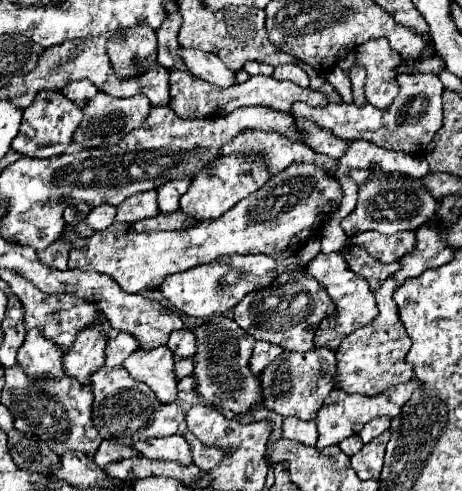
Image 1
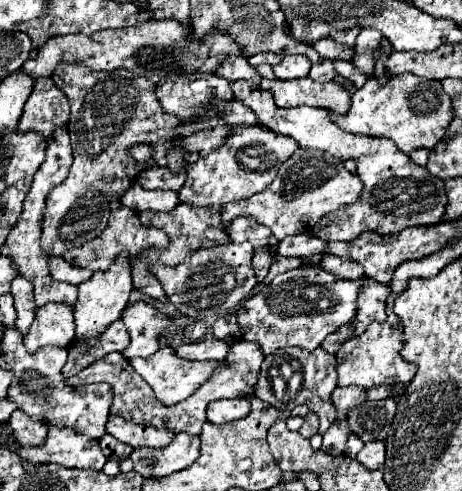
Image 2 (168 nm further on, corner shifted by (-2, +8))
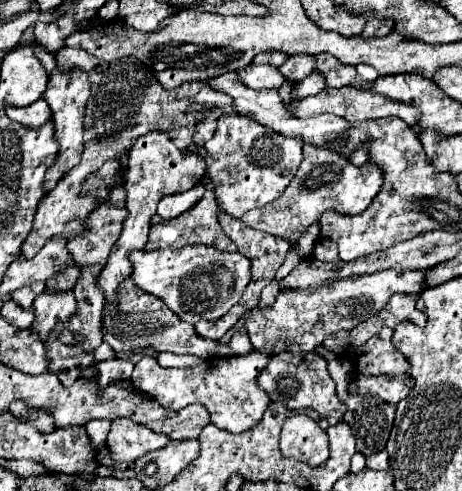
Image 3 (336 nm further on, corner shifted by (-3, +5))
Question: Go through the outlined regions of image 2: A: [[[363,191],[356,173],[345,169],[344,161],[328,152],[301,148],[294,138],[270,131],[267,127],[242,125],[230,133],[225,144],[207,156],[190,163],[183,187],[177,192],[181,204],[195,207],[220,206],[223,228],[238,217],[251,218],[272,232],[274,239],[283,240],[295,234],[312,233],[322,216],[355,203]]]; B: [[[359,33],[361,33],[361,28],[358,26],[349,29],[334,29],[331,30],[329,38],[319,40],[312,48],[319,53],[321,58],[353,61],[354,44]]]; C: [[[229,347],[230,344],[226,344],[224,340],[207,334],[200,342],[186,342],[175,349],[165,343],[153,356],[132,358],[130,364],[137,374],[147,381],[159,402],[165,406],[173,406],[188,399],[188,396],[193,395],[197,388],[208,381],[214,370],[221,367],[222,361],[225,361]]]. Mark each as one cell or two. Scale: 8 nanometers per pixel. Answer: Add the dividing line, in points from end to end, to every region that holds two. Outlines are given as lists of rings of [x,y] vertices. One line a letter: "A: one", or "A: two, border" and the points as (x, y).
A: two, border (299, 146), (278, 168), (272, 181), (261, 191), (247, 198), (227, 202), (221, 207)
B: two, border (330, 36), (336, 43), (348, 44), (353, 47)
C: two, border (175, 349), (174, 351), (184, 359), (215, 359), (221, 361)

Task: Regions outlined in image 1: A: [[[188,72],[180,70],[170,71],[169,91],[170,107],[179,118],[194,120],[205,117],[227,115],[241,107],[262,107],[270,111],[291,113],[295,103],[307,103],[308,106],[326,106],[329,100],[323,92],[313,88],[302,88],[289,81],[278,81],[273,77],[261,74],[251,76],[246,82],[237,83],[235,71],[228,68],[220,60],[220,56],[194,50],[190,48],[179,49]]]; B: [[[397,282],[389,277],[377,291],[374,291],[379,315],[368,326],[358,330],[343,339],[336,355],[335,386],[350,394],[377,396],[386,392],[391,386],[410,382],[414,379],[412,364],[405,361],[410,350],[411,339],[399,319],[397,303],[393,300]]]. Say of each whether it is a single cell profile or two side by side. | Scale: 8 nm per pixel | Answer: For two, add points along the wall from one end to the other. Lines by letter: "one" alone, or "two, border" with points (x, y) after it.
A: two, border (188, 72), (218, 87), (228, 87), (231, 84), (238, 83)
B: one

